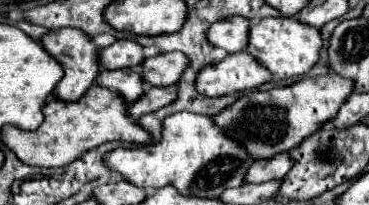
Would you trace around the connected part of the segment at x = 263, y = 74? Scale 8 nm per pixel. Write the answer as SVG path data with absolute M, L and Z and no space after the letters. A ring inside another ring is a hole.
M239 51L205 67L197 75L197 91L207 97L221 97L235 91L257 89L267 81L271 81L271 73L247 51Z

